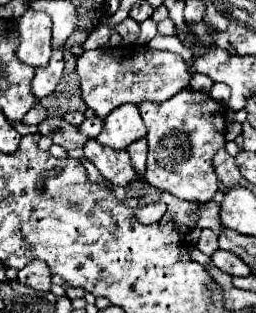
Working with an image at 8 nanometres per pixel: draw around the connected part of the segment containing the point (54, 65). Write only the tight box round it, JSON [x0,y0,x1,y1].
[33,50,63,98]

